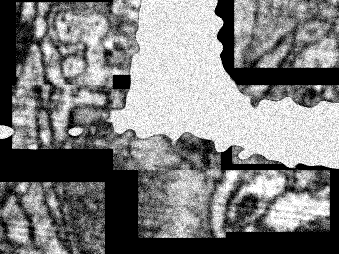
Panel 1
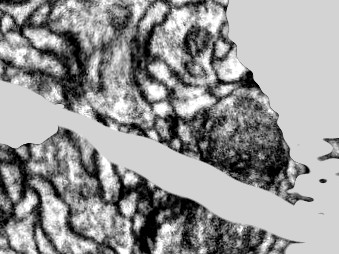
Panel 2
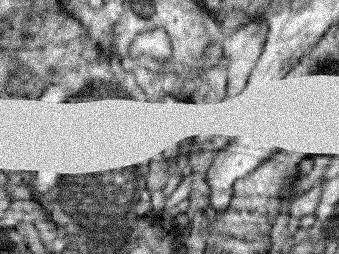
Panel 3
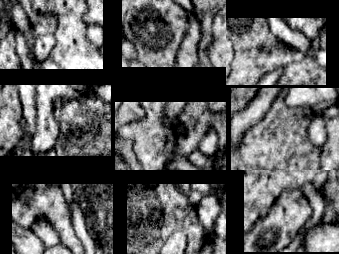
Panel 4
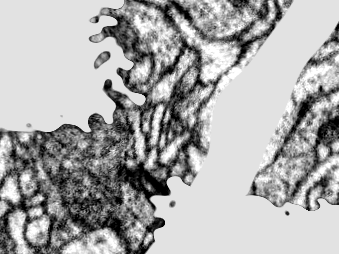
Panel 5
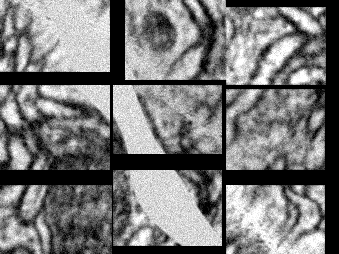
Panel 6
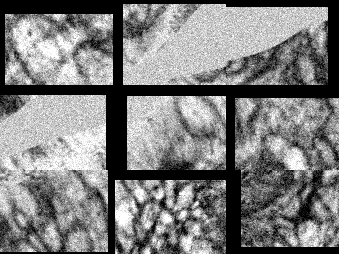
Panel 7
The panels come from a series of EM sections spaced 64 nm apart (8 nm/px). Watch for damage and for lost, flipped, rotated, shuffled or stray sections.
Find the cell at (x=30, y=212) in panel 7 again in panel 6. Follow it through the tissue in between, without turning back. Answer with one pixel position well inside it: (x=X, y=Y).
(x=318, y=153)

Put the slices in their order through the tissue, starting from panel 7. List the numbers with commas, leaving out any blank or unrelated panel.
7, 3, 5, 2, 6, 4, 1

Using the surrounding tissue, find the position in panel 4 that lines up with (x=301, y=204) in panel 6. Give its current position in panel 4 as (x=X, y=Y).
(x=325, y=201)

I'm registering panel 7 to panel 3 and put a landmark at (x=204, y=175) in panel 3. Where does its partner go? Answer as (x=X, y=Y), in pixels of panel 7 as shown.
(x=140, y=207)

